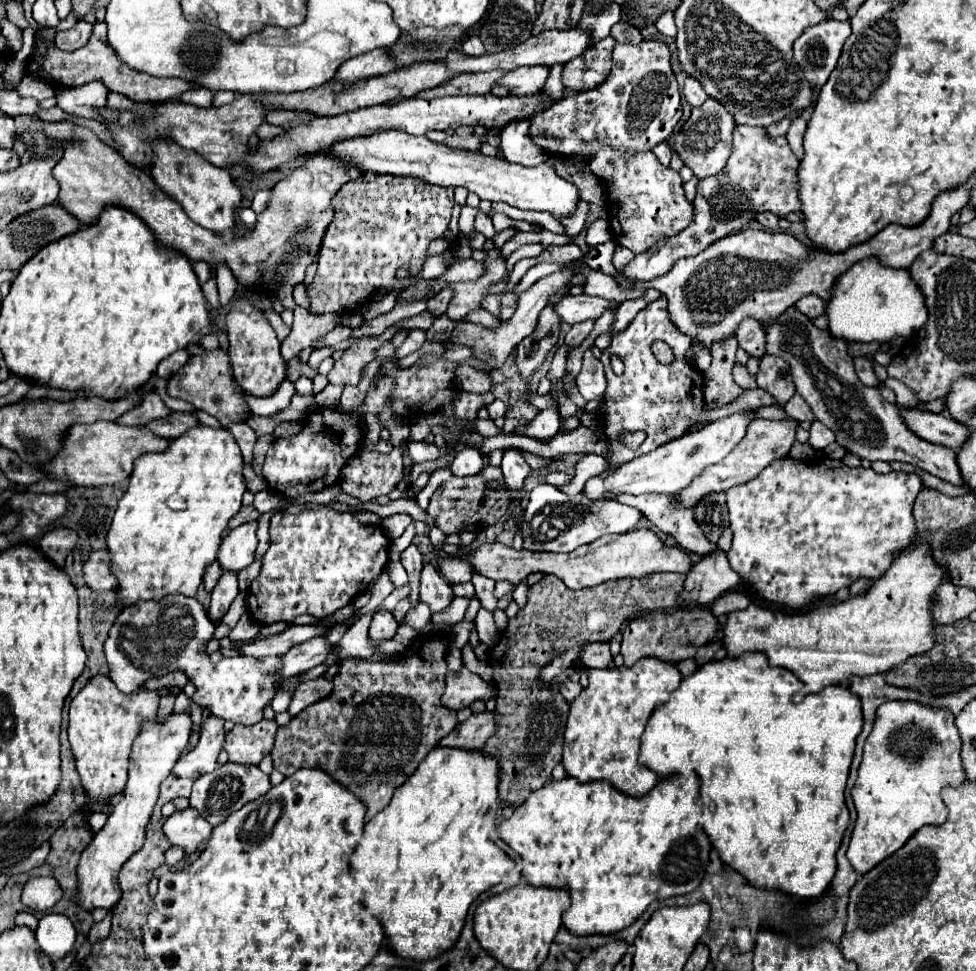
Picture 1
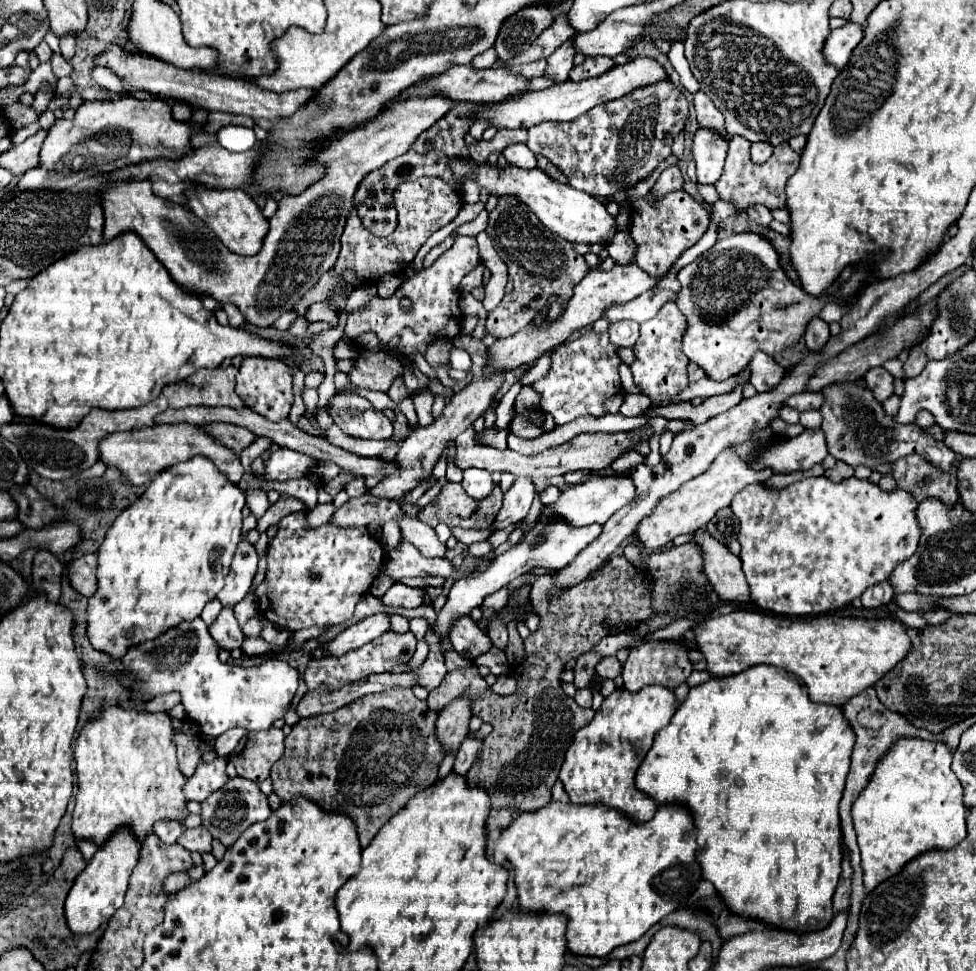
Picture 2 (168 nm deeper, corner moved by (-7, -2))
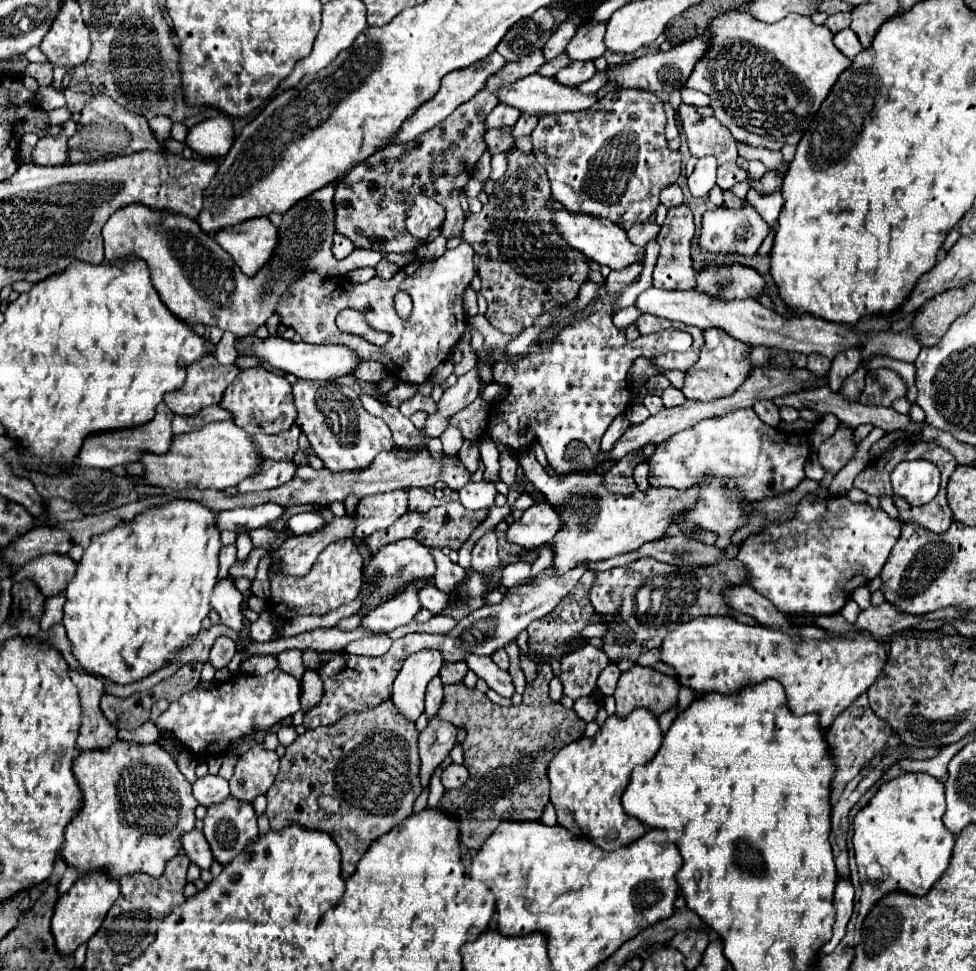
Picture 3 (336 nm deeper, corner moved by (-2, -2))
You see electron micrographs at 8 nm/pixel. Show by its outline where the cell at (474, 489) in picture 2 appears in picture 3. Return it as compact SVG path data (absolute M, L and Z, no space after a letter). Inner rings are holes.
M467 483L461 491L459 491L459 501L471 509L471 511L479 511L479 509L489 509L495 503L495 495L497 489L493 483Z

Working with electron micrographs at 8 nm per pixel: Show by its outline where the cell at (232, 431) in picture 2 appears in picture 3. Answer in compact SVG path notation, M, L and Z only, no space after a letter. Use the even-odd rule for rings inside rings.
M295 425L285 433L279 435L257 435L253 437L259 451L263 453L263 457L267 459L289 459L293 461L295 453L297 453L297 439L301 435L301 429Z

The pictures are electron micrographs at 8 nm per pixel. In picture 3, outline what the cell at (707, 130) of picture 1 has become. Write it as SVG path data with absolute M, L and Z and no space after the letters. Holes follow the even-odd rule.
M703 157L697 161L693 173L687 179L687 187L693 197L705 197L715 187L715 173L717 173L717 159Z

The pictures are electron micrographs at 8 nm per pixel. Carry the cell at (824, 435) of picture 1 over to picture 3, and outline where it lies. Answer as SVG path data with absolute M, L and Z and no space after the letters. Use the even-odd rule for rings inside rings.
M739 409L733 413L727 413L723 417L705 419L673 437L669 437L665 443L659 443L655 453L649 457L649 485L651 487L673 487L679 491L685 491L689 487L699 487L699 497L693 505L693 509L683 511L681 515L673 515L673 523L679 525L683 533L689 537L697 535L699 531L711 531L717 535L715 547L727 549L733 535L733 513L739 509L739 503L747 501L761 501L767 497L777 497L783 493L793 491L803 479L803 465L811 453L809 437L807 435L783 435L783 431L769 429L761 419L755 415L753 409ZM731 485L735 485L731 489ZM723 497L729 497L731 503L721 503Z

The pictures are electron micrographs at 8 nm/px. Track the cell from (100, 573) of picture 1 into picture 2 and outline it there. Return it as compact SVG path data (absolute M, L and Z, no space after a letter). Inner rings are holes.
M82 555L80 559L76 559L70 565L70 581L72 587L76 591L80 591L82 595L90 597L94 595L94 587L96 587L96 567L98 567L98 559L96 555Z

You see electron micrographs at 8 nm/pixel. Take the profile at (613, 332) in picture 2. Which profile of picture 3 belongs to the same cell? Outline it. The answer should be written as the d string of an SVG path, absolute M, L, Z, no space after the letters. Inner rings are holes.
M631 305L631 307L619 309L619 311L613 315L613 321L615 321L615 325L617 325L619 329L623 329L623 327L629 327L633 321L637 321L639 315L641 315L641 313L637 311L637 307Z

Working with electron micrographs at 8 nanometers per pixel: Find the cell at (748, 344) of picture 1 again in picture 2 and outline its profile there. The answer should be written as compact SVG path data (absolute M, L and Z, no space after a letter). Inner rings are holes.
M756 351L748 367L752 371L750 383L756 387L758 393L770 391L772 387L776 387L786 373L786 369L772 355L766 355L764 351Z

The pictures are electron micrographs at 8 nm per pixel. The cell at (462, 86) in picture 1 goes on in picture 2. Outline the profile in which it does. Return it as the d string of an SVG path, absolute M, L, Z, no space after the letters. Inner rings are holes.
M540 59L540 61L534 61L534 63L528 63L528 65L522 65L522 77L540 77L542 71L546 67L546 59Z

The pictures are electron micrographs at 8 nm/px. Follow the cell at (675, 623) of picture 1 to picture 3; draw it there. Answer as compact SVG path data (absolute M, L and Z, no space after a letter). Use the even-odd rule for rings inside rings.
M635 665L631 671L623 673L617 683L613 695L617 701L617 717L627 717L639 707L645 707L659 717L677 705L677 693L679 683L675 677L657 673L651 667Z

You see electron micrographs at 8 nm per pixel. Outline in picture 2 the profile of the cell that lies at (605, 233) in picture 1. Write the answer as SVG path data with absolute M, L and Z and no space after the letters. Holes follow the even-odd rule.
M618 231L618 233L614 235L614 243L608 243L608 245L606 245L606 251L608 251L610 257L616 259L618 265L632 263L632 261L634 261L634 241L632 241L630 233Z

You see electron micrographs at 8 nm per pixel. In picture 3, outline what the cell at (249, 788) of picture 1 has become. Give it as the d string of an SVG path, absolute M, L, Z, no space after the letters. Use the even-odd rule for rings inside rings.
M229 797L227 801L223 801L219 805L209 807L203 823L205 823L203 835L211 845L215 861L219 861L221 865L231 863L231 859L235 859L253 839L257 839L257 815L255 815L251 803L241 803L233 797Z

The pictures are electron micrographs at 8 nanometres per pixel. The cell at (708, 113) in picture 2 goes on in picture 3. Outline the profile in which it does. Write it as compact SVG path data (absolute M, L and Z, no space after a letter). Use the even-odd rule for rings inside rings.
M693 105L679 107L683 131L693 157L713 155L719 165L737 161L737 147L733 135L715 117L701 117Z

